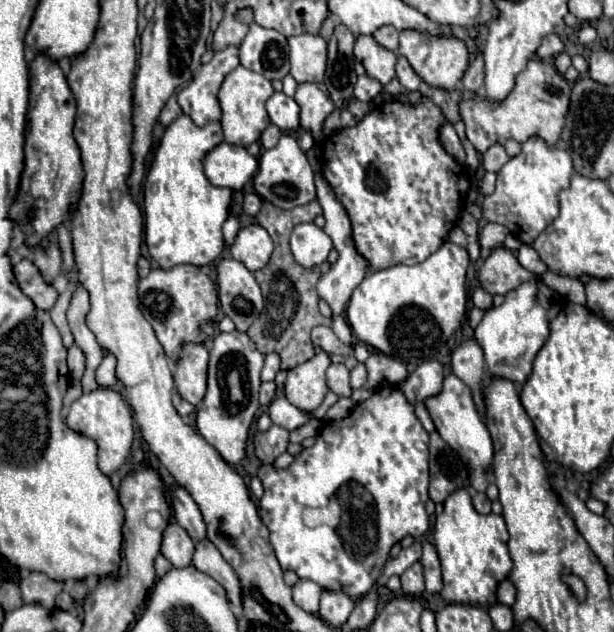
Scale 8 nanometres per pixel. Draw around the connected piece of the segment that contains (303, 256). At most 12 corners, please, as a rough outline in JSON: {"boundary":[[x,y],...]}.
{"boundary":[[313,222],[295,226],[291,252],[303,268],[323,264],[331,238]]}

